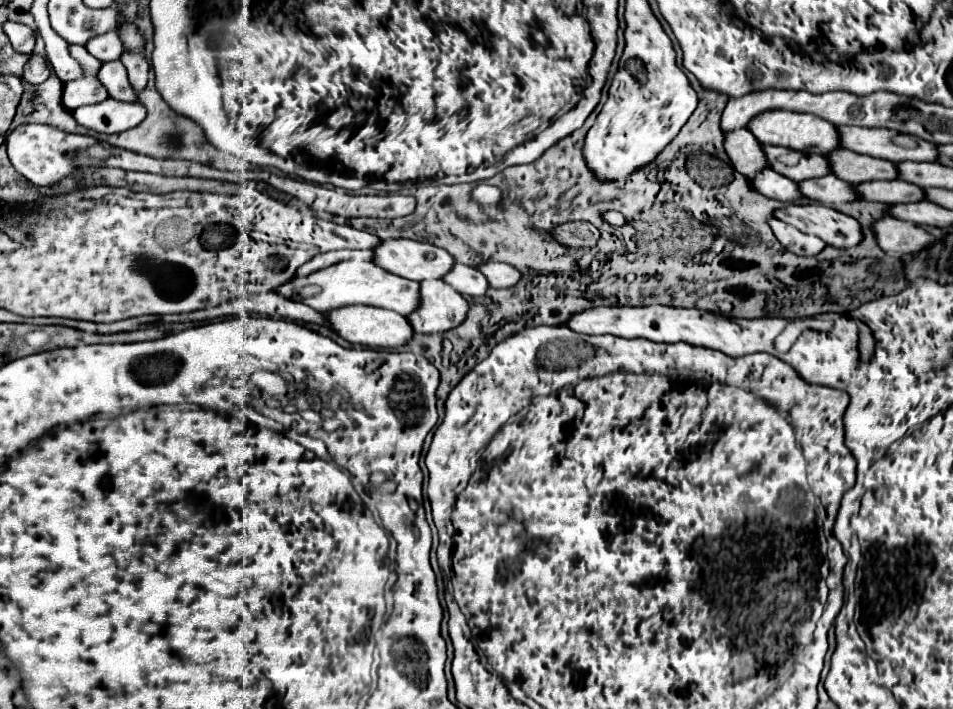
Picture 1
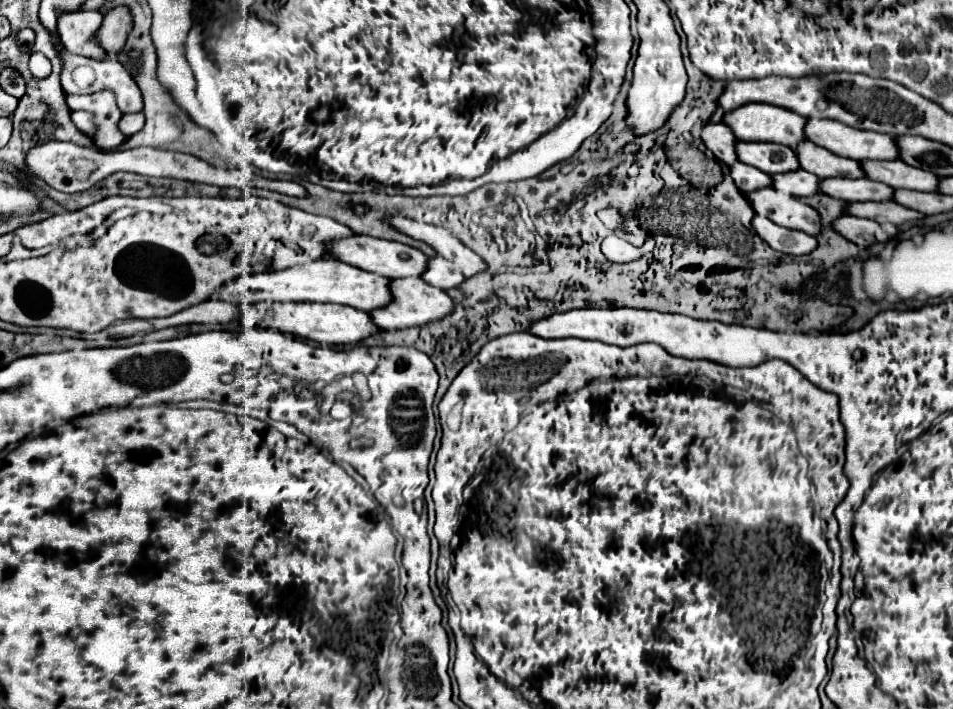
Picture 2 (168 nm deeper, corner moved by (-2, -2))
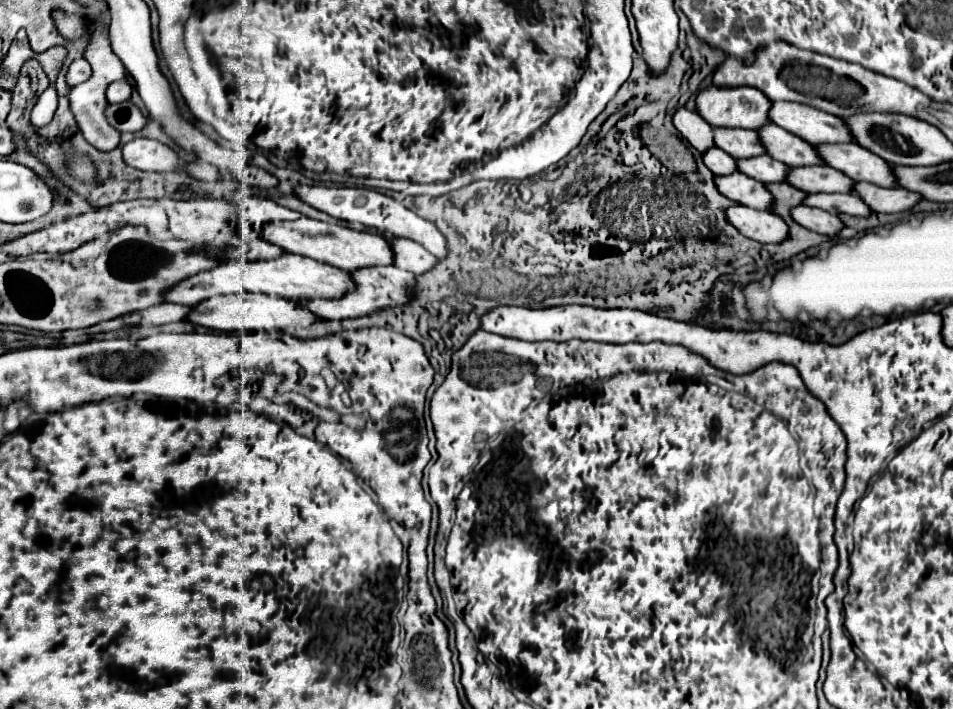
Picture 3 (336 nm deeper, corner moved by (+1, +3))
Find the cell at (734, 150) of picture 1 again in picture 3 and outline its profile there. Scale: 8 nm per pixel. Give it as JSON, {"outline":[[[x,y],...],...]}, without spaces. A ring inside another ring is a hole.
{"outline":[[[676,109],[672,115],[672,123],[678,129],[678,133],[698,151],[708,151],[712,145],[712,127],[694,111],[688,109]]]}

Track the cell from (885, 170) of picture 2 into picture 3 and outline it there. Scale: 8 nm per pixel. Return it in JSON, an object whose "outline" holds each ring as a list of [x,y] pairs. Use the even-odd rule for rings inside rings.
{"outline":[[[822,143],[816,147],[824,165],[844,171],[852,181],[868,181],[880,187],[896,187],[890,165],[856,143]]]}

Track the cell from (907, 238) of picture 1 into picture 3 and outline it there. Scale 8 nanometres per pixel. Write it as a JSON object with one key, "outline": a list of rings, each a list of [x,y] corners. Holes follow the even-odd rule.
{"outline":[[[798,205],[798,207],[790,209],[790,215],[802,227],[806,227],[810,231],[816,231],[816,233],[822,233],[822,235],[828,235],[828,237],[838,235],[842,231],[842,227],[844,227],[842,221],[836,215],[826,213],[822,209],[806,207],[806,205]]]}

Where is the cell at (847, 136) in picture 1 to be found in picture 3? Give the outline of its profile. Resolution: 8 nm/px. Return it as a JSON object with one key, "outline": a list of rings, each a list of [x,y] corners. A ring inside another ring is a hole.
{"outline":[[[772,101],[772,111],[768,119],[812,145],[852,141],[852,135],[842,119],[802,103]]]}

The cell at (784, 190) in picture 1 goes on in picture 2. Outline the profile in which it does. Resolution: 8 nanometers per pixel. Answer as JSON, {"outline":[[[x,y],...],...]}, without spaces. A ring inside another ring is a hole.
{"outline":[[[737,162],[731,166],[731,176],[741,192],[755,192],[759,188],[771,188],[771,176],[761,172],[759,168]]]}

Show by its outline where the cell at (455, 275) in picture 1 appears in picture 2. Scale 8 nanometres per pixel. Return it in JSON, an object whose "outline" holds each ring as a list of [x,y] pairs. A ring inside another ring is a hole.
{"outline":[[[435,256],[429,260],[429,266],[427,266],[427,272],[423,274],[423,280],[427,280],[429,284],[433,284],[437,288],[449,290],[449,288],[463,284],[465,276],[459,270],[455,270],[455,264],[451,264],[449,260]]]}

